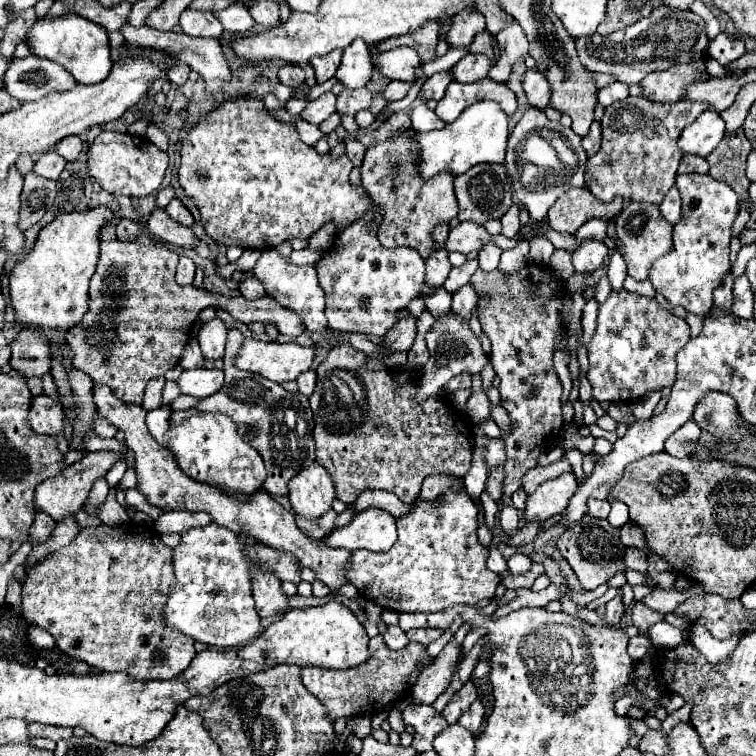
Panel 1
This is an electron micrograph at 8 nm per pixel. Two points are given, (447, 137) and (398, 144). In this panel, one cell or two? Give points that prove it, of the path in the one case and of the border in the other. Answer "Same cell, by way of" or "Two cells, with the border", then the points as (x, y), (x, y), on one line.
Two cells, with the border (418, 132), (421, 175), (425, 179), (430, 179), (437, 175), (437, 173), (447, 170), (451, 171), (455, 176)

